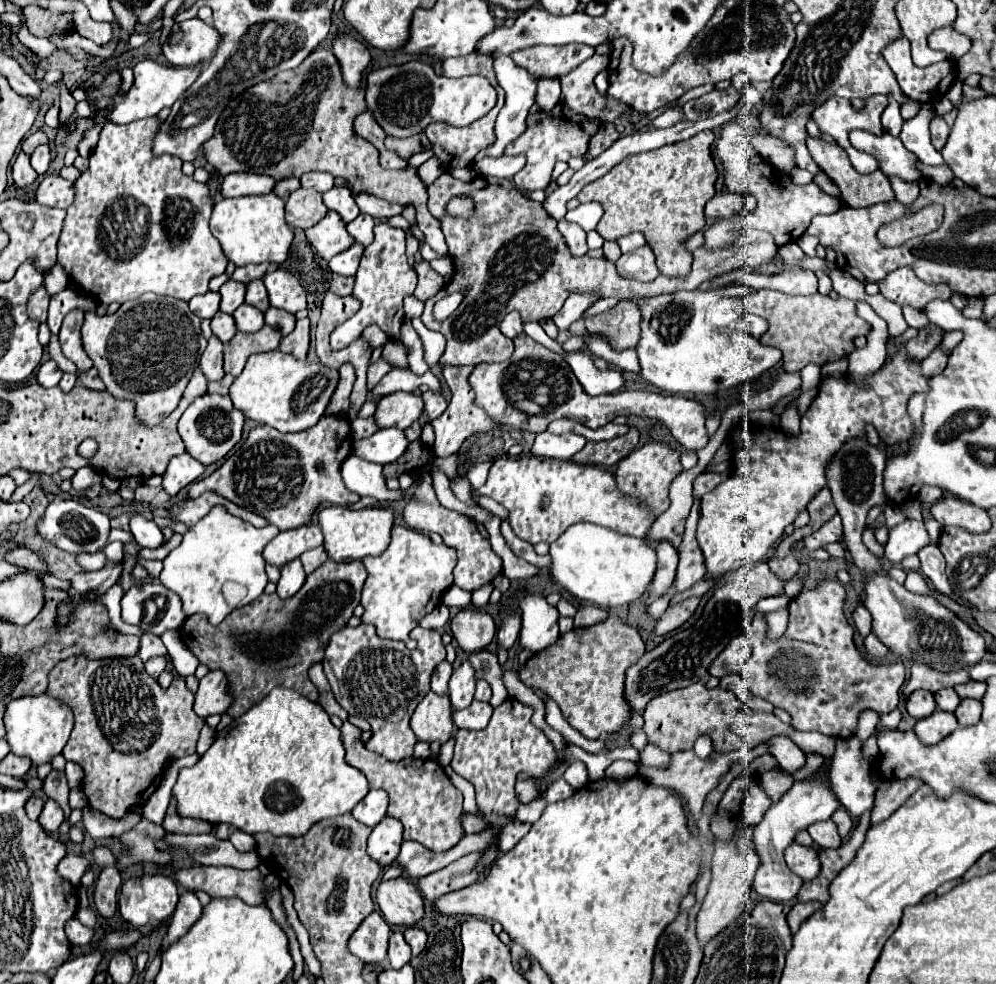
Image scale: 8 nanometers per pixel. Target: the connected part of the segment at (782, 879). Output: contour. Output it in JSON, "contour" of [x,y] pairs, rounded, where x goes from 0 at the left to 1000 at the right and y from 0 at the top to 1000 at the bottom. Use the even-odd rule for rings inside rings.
{"contour":[[[808,793],[808,795],[798,795],[798,799],[770,823],[766,833],[758,839],[758,862],[764,872],[758,892],[758,904],[762,911],[778,917],[790,917],[800,911],[806,894],[790,882],[786,874],[786,866],[798,854],[798,848],[802,848],[806,841],[818,835],[832,833],[840,821],[842,815],[830,797],[824,797],[822,793]]]}

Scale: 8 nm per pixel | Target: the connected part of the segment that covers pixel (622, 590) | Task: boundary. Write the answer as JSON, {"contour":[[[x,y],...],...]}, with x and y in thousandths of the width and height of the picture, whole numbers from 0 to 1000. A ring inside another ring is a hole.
{"contour":[[[597,533],[571,535],[563,547],[551,553],[551,565],[551,585],[555,593],[601,618],[623,616],[646,606],[660,573],[656,553],[650,553],[644,547],[623,545]]]}

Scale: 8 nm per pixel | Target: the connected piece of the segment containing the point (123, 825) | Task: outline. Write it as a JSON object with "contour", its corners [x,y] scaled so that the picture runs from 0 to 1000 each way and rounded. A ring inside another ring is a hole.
{"contour":[[[89,819],[83,821],[83,841],[93,852],[107,852],[107,850],[115,850],[117,852],[119,848],[130,846],[140,833],[142,833],[142,829],[136,827],[136,825],[130,825],[128,829],[119,831],[119,833],[113,833],[113,831],[107,831],[105,827],[89,823]]]}

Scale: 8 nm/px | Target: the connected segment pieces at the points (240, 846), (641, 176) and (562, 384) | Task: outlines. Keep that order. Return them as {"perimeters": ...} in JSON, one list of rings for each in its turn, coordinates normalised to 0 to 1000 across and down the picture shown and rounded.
{"perimeters":[[[[236,843],[230,851],[230,855],[240,866],[252,866],[256,864],[257,856],[253,849]]],[[[708,132],[698,136],[692,142],[678,144],[674,148],[666,148],[662,152],[638,157],[634,161],[628,161],[617,169],[613,175],[609,175],[605,181],[589,187],[581,197],[581,205],[601,205],[605,209],[605,222],[601,224],[599,236],[607,244],[621,244],[623,240],[630,240],[634,236],[646,236],[652,250],[658,256],[660,262],[660,272],[666,280],[676,280],[676,283],[688,283],[694,276],[694,258],[684,252],[686,244],[694,240],[700,234],[706,234],[708,230],[708,207],[718,199],[718,183],[722,179],[718,163],[716,163],[716,148],[718,146],[718,134]]],[[[527,339],[517,343],[517,358],[505,370],[479,370],[471,382],[471,392],[477,396],[477,411],[485,415],[495,429],[513,433],[517,437],[531,437],[539,441],[559,425],[575,425],[591,435],[601,435],[621,421],[640,421],[664,429],[674,443],[694,459],[700,459],[708,453],[710,417],[700,407],[668,402],[652,396],[628,396],[607,402],[591,402],[563,360],[549,356]]]]}

